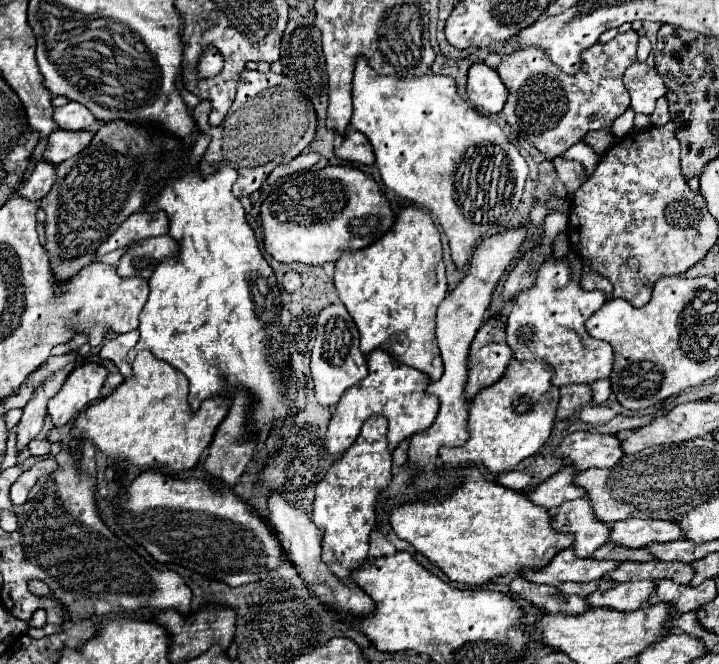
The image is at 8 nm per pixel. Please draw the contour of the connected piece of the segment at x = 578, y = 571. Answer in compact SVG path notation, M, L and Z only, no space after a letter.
M573 548L569 550L561 550L547 566L543 566L541 570L523 570L519 572L519 576L523 576L529 582L535 584L557 584L557 582L593 582L599 580L601 574L611 572L613 568L617 568L619 564L613 562L599 562L593 558L585 558L585 560L577 560L577 556L573 556Z

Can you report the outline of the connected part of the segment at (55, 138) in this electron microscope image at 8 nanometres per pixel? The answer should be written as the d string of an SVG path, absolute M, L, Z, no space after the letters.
M55 130L49 136L47 148L43 152L43 160L49 164L61 164L67 158L79 154L89 142L93 134L91 132L65 132L65 130Z

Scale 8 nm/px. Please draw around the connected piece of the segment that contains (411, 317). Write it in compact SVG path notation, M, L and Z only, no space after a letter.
M415 206L401 208L391 230L385 232L375 244L355 252L343 252L343 256L335 262L335 288L359 328L363 354L379 348L389 352L395 360L429 374L431 380L437 380L443 374L443 360L435 340L435 314L439 302L447 296L447 280L439 230L427 212Z

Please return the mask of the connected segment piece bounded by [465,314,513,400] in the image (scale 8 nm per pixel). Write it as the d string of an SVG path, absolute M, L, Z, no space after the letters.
M495 314L483 322L471 344L467 398L473 400L481 388L495 384L497 376L503 376L511 358L513 350L505 342L505 324L501 322L501 314Z

